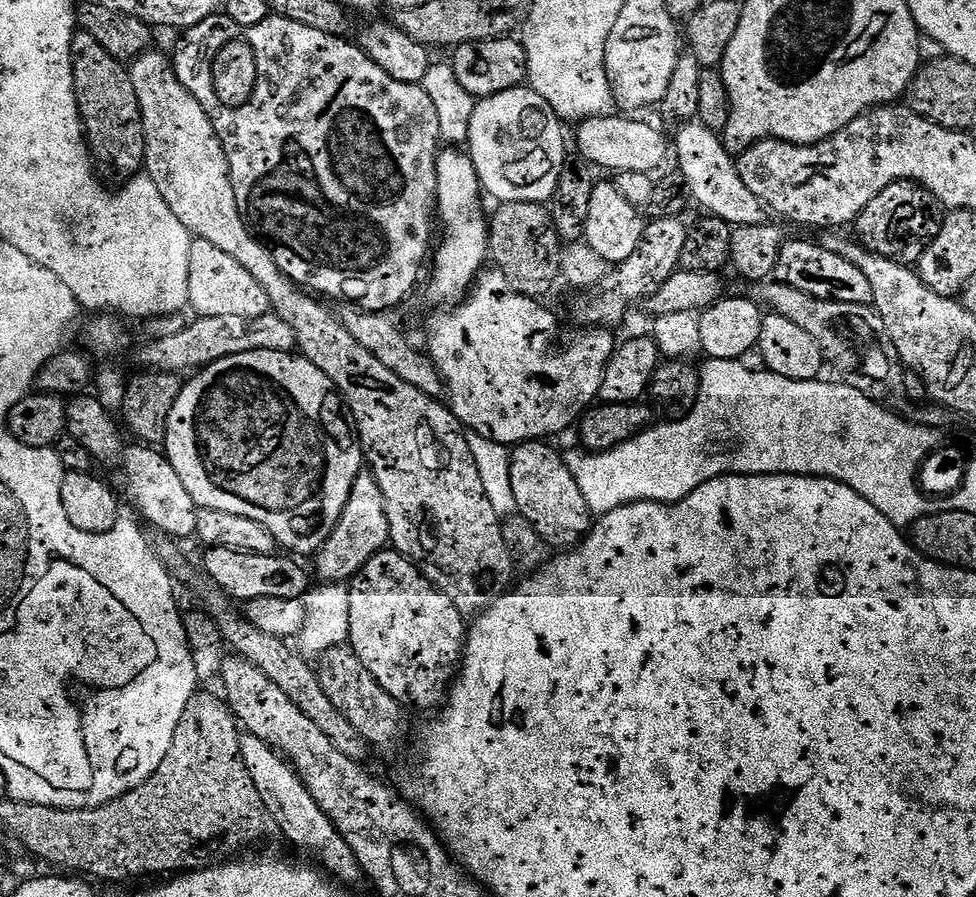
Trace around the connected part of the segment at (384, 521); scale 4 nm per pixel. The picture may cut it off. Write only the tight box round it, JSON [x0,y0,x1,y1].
[315,470,390,584]

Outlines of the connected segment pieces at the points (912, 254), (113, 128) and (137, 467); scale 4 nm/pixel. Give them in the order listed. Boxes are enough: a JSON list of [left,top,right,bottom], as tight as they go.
[[854,182,942,266],[72,31,144,175],[123,446,198,538]]

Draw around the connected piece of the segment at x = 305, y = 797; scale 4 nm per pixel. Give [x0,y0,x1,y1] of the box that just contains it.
[240,734,361,881]

